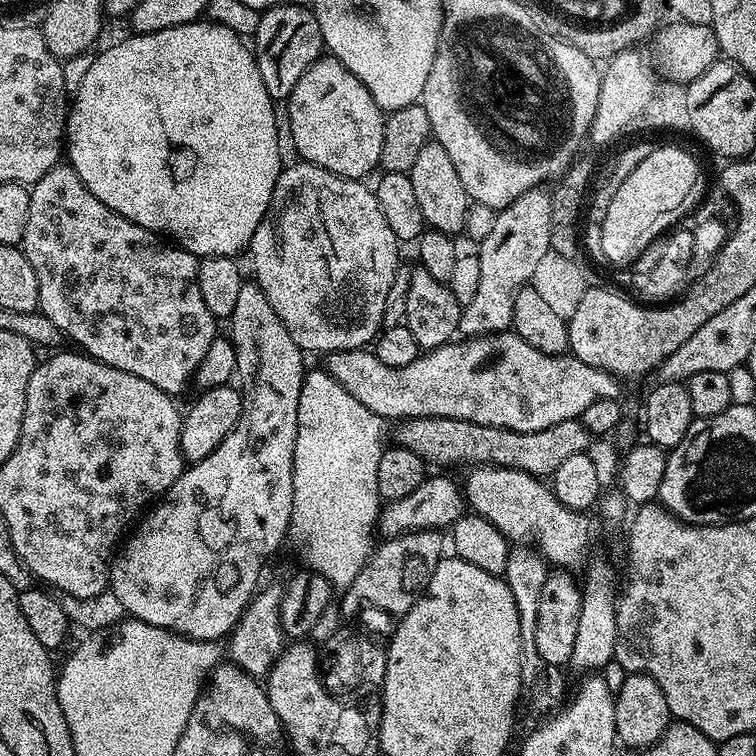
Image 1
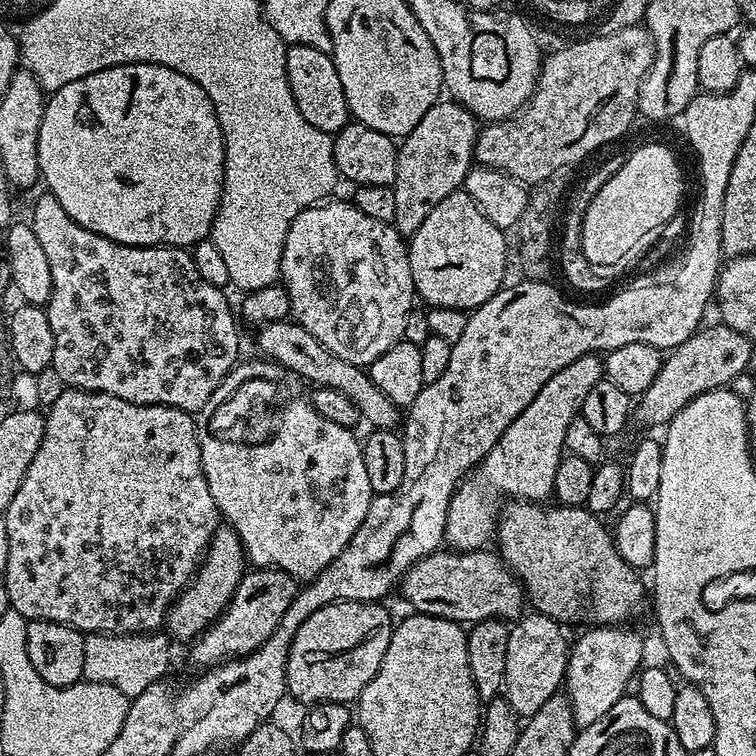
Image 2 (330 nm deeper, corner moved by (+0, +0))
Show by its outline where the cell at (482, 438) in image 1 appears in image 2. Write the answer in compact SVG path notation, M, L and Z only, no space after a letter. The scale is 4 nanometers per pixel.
M722 322L701 327L686 342L671 349L663 357L658 378L635 401L634 420L644 428L667 426L678 410L685 408L698 394L706 394L715 388L726 388L738 374L749 371L754 342L738 330L730 330Z

